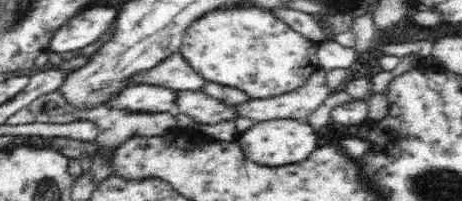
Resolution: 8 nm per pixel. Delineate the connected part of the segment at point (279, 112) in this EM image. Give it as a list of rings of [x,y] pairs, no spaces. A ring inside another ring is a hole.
[[[320,67],[311,74],[305,85],[272,98],[252,99],[238,105],[238,115],[255,121],[269,119],[303,119],[311,115],[335,92],[327,85],[326,68]]]

